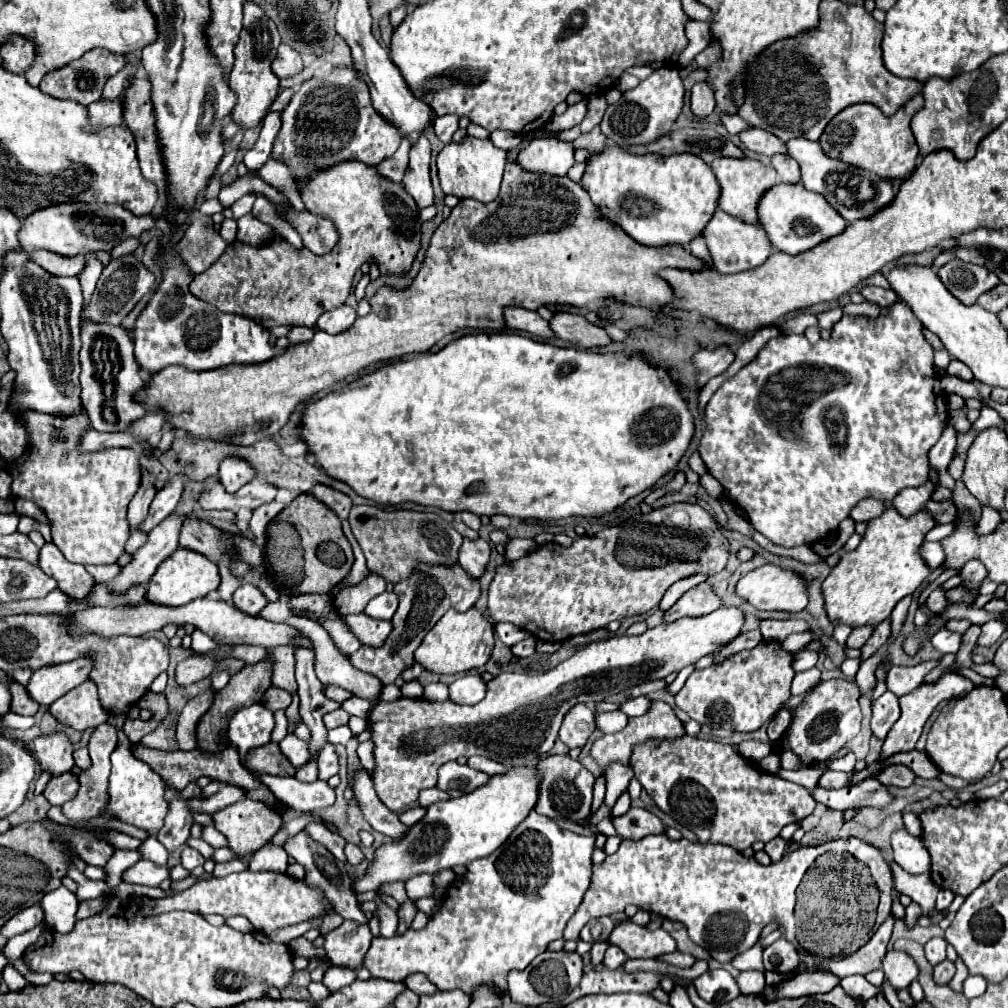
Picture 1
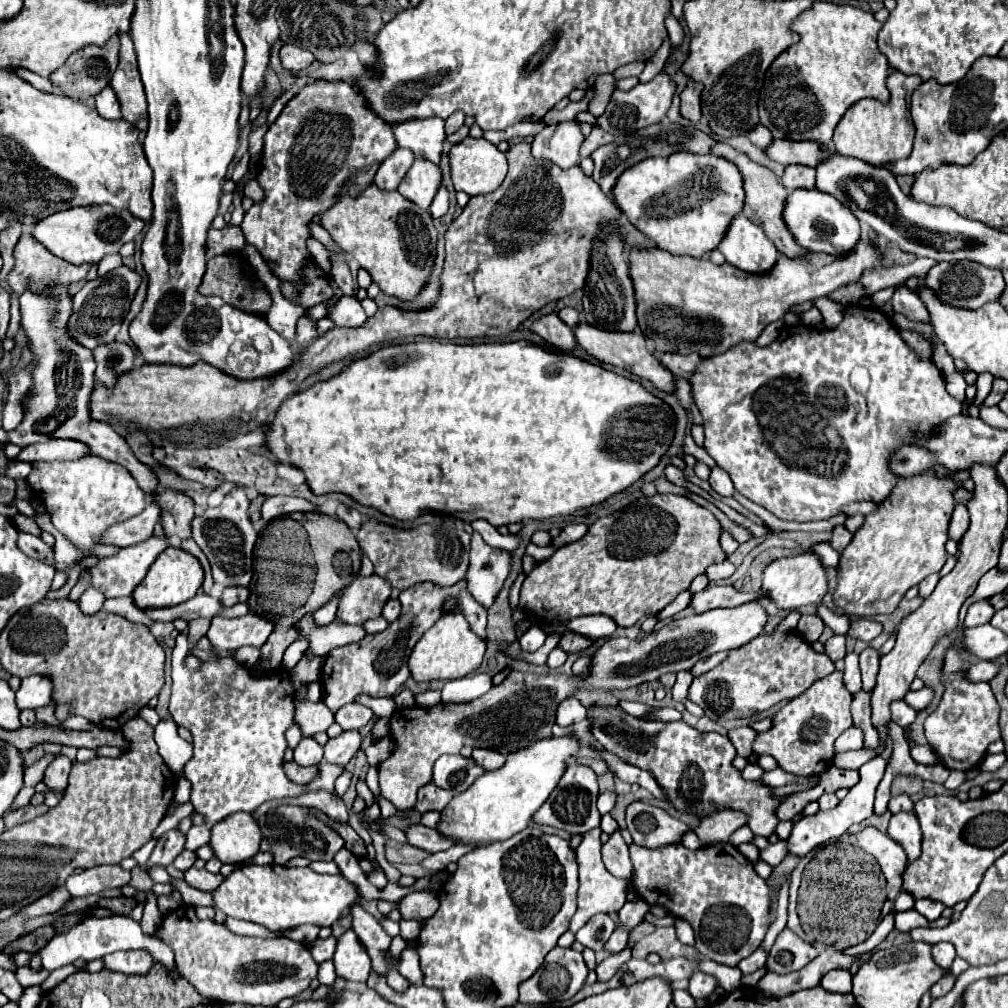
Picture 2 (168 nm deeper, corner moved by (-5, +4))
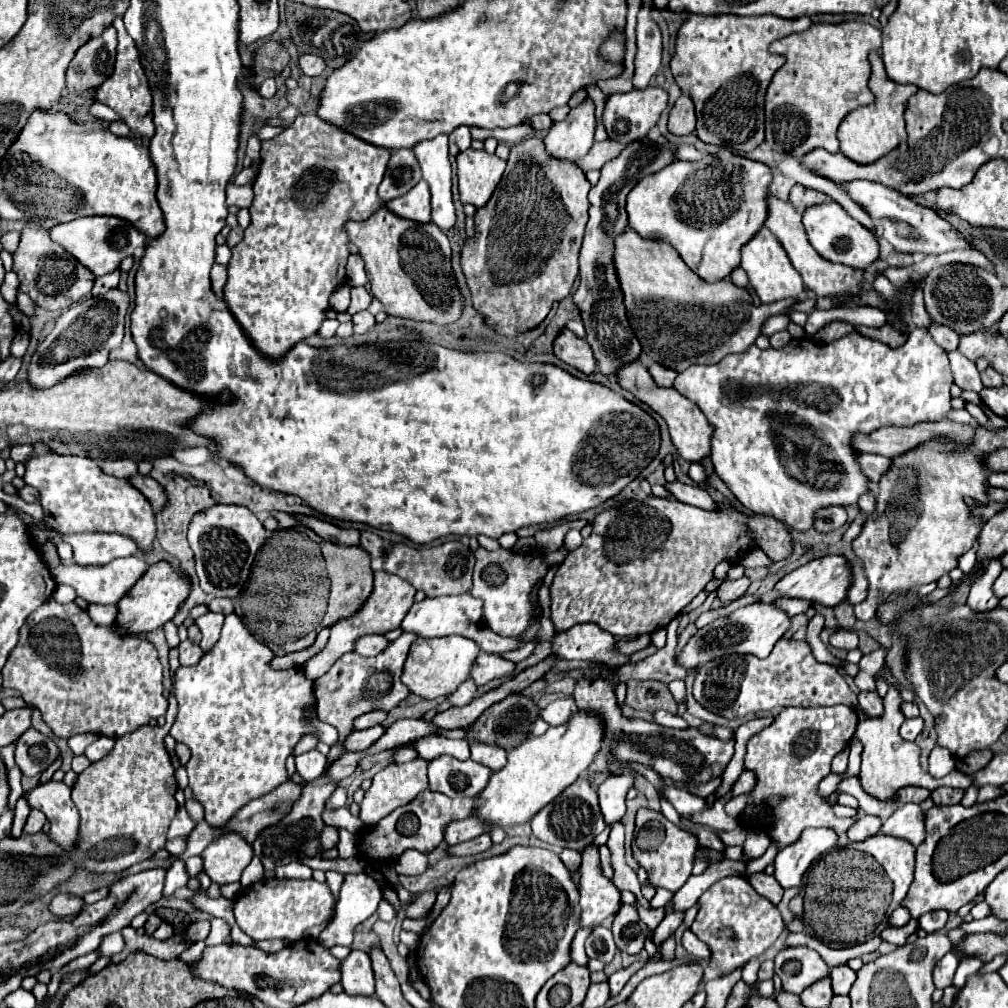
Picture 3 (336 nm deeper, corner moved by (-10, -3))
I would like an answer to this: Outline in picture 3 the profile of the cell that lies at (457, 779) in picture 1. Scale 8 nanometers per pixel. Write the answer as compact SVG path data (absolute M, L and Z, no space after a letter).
M440 755L430 761L430 789L448 797L476 797L488 783L490 769L466 759L458 761L452 755Z

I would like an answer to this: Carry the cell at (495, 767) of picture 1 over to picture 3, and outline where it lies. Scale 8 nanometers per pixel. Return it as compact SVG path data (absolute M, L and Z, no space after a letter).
M472 743L470 745L472 759L486 765L492 771L500 771L506 765L506 751L496 745L486 745L486 743Z

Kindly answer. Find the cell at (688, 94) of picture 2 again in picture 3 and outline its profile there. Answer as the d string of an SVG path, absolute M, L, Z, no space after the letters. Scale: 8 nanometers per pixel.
M682 93L680 99L676 101L676 105L670 111L668 129L674 135L690 135L690 133L694 133L694 125L696 125L694 103L690 101L690 95L688 93Z

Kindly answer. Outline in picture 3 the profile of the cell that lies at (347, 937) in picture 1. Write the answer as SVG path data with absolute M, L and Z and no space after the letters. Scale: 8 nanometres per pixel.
M352 949L342 961L342 987L348 995L374 995L374 973L368 953Z

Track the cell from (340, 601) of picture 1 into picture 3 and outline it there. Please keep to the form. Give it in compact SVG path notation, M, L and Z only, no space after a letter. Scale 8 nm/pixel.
M374 571L374 589L370 593L370 597L366 599L366 603L362 605L362 609L358 609L358 613L354 617L348 617L348 619L342 619L338 623L332 625L332 631L330 631L330 639L326 643L326 647L322 651L318 651L314 657L310 657L302 669L306 673L306 677L310 681L316 681L318 677L322 677L326 673L326 669L330 669L330 665L342 657L344 653L352 651L354 647L354 641L362 635L368 635L368 633L386 633L390 629L398 629L400 627L400 621L404 619L404 615L408 613L412 601L414 601L414 593L416 589L400 579L398 575L392 575L392 573L386 573L386 571Z

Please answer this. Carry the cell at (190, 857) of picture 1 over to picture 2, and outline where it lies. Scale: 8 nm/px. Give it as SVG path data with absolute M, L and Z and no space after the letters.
M183 850L177 858L175 858L175 862L173 862L173 866L177 868L177 870L181 870L181 872L185 872L185 870L189 870L191 866L193 866L193 862L197 860L197 856L191 852L191 850Z

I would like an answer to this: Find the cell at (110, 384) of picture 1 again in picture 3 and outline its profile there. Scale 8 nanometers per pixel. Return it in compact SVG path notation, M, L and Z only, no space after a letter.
M106 459L102 463L102 471L116 477L132 477L138 473L138 463L132 459Z

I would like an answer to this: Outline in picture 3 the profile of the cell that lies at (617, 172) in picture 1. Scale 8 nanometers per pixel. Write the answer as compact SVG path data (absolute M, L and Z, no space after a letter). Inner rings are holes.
M732 153L732 171L728 165L708 165L704 161L690 163L690 161L674 161L668 167L660 169L658 173L652 173L650 177L644 177L628 197L628 225L636 229L638 235L654 241L664 241L672 245L684 263L696 271L704 281L720 281L730 275L734 267L740 265L740 247L754 237L754 233L762 227L766 221L766 193L768 185L772 181L772 171L768 165L760 161L752 161L746 157L740 157ZM692 173L704 173L704 193L696 193L692 187L688 187L688 179Z

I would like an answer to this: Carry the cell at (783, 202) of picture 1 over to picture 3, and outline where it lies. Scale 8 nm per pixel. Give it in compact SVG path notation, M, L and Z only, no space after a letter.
M826 201L820 205L812 205L810 209L804 209L802 223L808 235L810 245L828 261L842 263L854 269L866 269L866 265L874 263L878 259L878 241L872 231L862 227L858 221L854 221L836 201Z

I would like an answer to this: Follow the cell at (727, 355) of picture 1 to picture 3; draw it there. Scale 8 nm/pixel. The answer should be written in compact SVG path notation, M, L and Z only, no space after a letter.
M650 363L648 369L650 369L650 375L654 377L654 381L656 381L660 387L672 387L672 385L674 385L674 377L678 375L678 373L674 373L672 369L666 369L664 365L658 365L658 363Z

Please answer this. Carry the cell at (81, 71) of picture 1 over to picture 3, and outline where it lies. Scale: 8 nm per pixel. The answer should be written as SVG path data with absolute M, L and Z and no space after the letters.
M110 25L100 37L82 45L66 71L66 89L74 95L84 95L98 89L110 73L116 61L116 29Z

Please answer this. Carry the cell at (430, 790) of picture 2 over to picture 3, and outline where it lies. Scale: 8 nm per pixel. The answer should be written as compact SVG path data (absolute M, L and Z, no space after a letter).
M426 789L406 807L398 807L390 815L386 815L376 827L362 831L362 835L358 835L360 839L358 853L364 859L376 861L376 863L396 861L396 857L406 849L418 849L426 853L436 845L440 845L440 841L444 839L444 827L454 819L466 819L472 813L472 807L474 807L472 799L466 799L466 797L452 799L442 793Z

